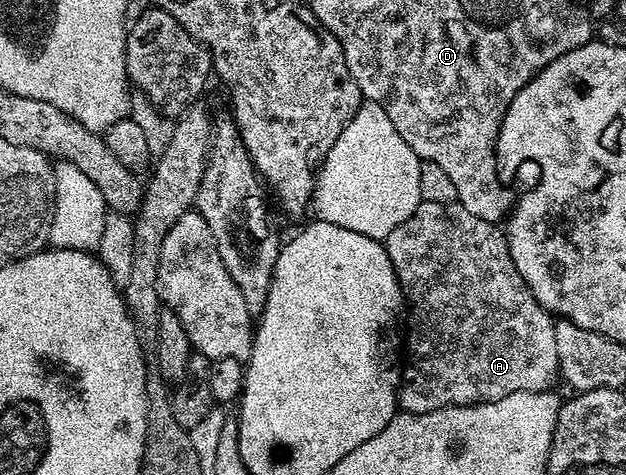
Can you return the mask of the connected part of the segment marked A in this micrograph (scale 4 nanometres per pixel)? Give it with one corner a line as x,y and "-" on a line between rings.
423,201
416,207
416,211
400,227
396,227
384,238
388,251
388,259
392,259
392,267
398,276
402,288
404,309
410,313
410,330
404,333
404,364
400,369
400,384
398,386
398,404
403,412
426,414
428,411
449,409
453,405
479,405
485,401
499,401
504,395
528,393
542,395
551,388
550,385
559,376
558,360
556,359
556,331
555,318
532,295
528,283
516,271
516,263
512,263
512,255
508,251
505,232
495,222
476,219
472,211
468,211
460,204
445,205

